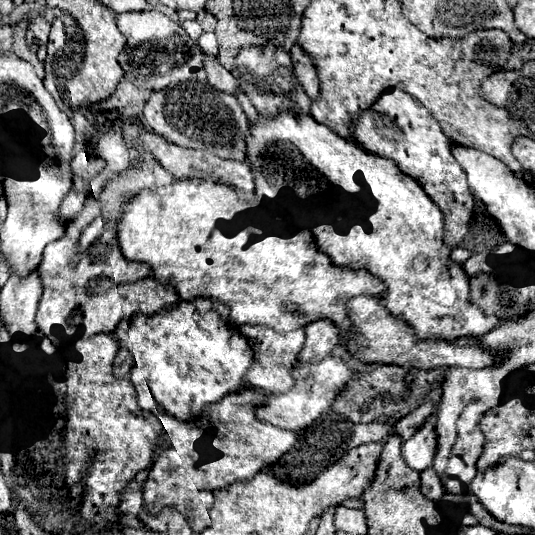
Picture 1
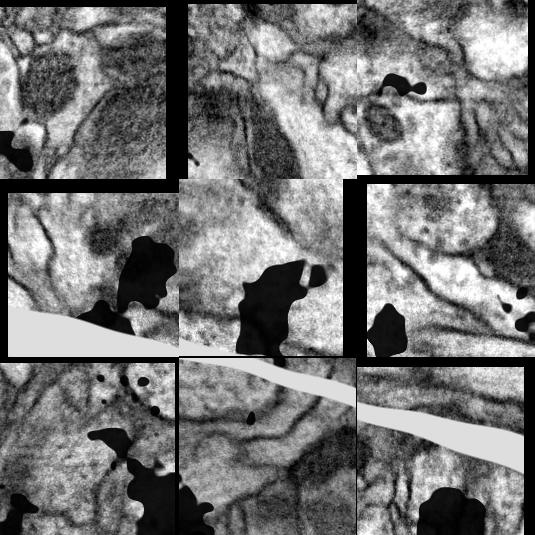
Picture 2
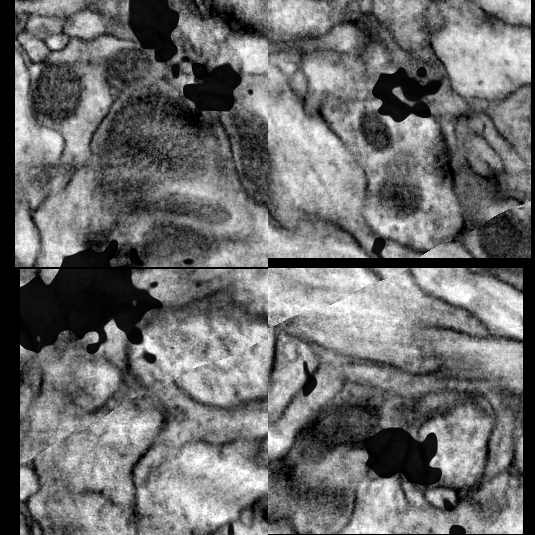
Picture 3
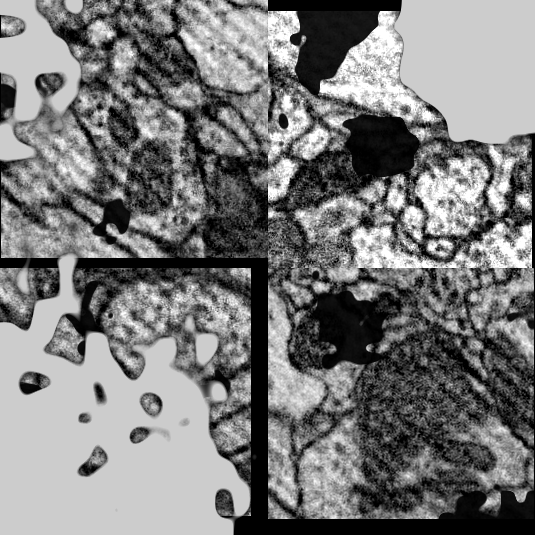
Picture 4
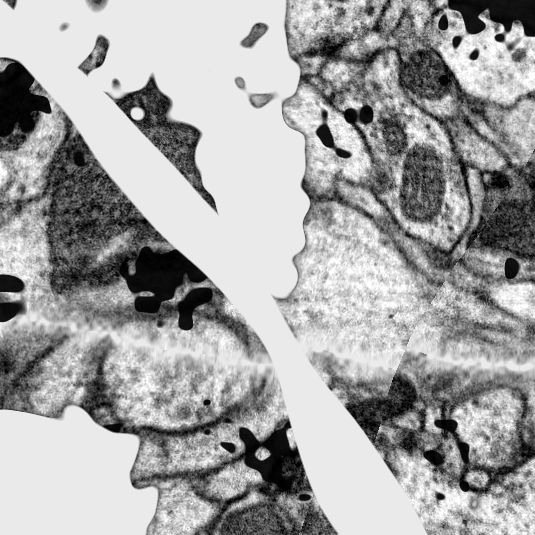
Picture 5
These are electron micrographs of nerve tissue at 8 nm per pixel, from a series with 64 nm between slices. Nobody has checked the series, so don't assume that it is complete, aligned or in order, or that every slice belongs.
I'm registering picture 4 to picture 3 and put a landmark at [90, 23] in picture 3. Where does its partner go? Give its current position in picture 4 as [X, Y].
[353, 269]

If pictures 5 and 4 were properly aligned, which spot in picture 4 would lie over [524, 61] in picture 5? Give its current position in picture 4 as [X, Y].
[265, 45]

